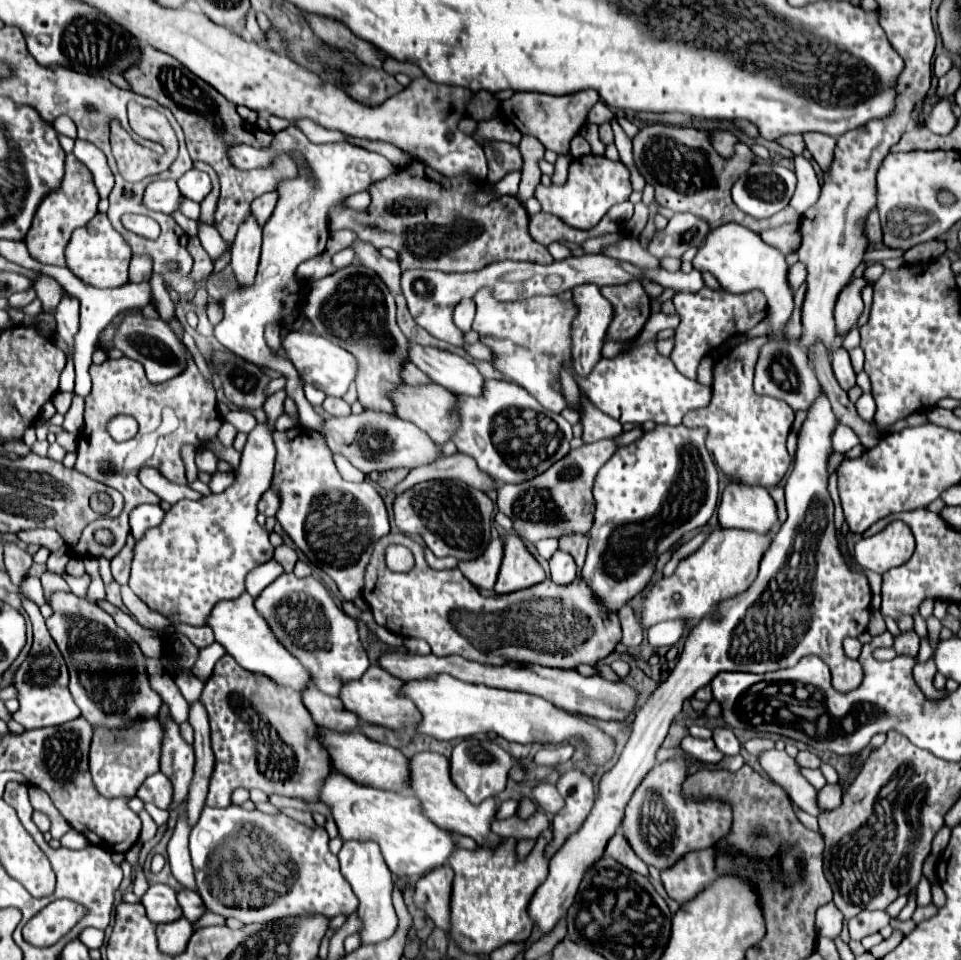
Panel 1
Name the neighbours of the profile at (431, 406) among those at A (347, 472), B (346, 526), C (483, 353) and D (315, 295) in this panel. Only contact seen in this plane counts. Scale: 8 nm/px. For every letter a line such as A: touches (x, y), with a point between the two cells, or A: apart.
A: apart
B: apart
C: apart
D: touches (390, 399)

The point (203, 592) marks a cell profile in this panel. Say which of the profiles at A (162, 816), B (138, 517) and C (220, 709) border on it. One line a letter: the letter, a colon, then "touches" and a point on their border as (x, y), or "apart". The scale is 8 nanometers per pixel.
A: apart
B: touches (152, 527)
C: apart

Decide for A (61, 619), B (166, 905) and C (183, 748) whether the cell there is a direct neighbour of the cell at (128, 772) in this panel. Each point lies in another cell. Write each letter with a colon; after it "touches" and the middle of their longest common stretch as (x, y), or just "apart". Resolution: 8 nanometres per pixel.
A: touches (126, 725)
B: apart
C: touches (161, 742)

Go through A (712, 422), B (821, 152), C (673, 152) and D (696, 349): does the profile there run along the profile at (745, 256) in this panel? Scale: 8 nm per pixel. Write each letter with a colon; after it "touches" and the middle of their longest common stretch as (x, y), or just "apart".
A: touches (757, 335)
B: apart
C: touches (724, 223)
D: touches (751, 290)

